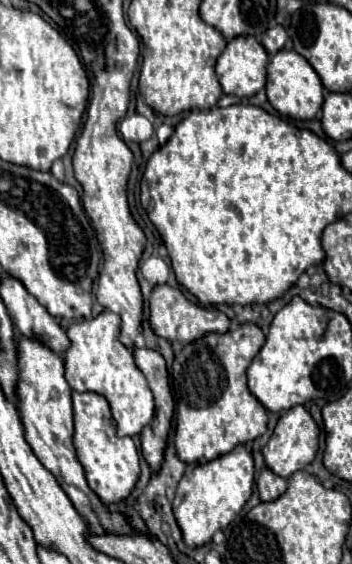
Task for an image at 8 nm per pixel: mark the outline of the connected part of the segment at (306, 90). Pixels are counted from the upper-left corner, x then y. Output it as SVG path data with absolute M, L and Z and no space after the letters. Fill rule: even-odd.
M279 51L271 57L267 65L267 99L275 111L279 111L285 117L307 121L317 115L317 111L323 105L323 85L315 69L295 51Z

